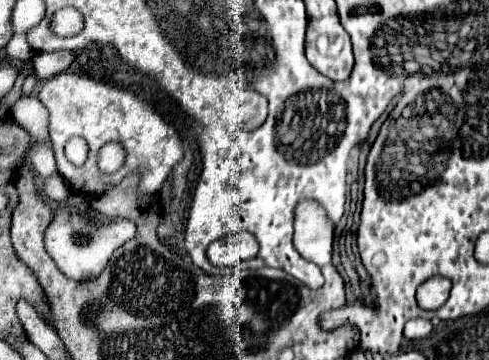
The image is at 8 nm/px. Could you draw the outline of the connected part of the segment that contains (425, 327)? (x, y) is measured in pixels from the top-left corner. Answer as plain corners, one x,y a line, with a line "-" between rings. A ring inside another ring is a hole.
424,318
413,319
405,324
403,336
410,341
422,340
430,335
431,330
433,331
433,325
430,320

